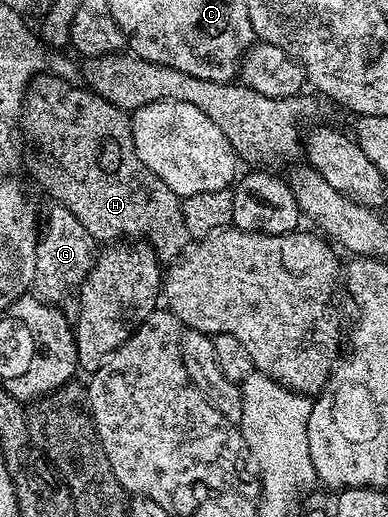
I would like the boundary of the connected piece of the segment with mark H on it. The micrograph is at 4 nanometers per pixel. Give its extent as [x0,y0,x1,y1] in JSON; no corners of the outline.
[19,74,191,262]

